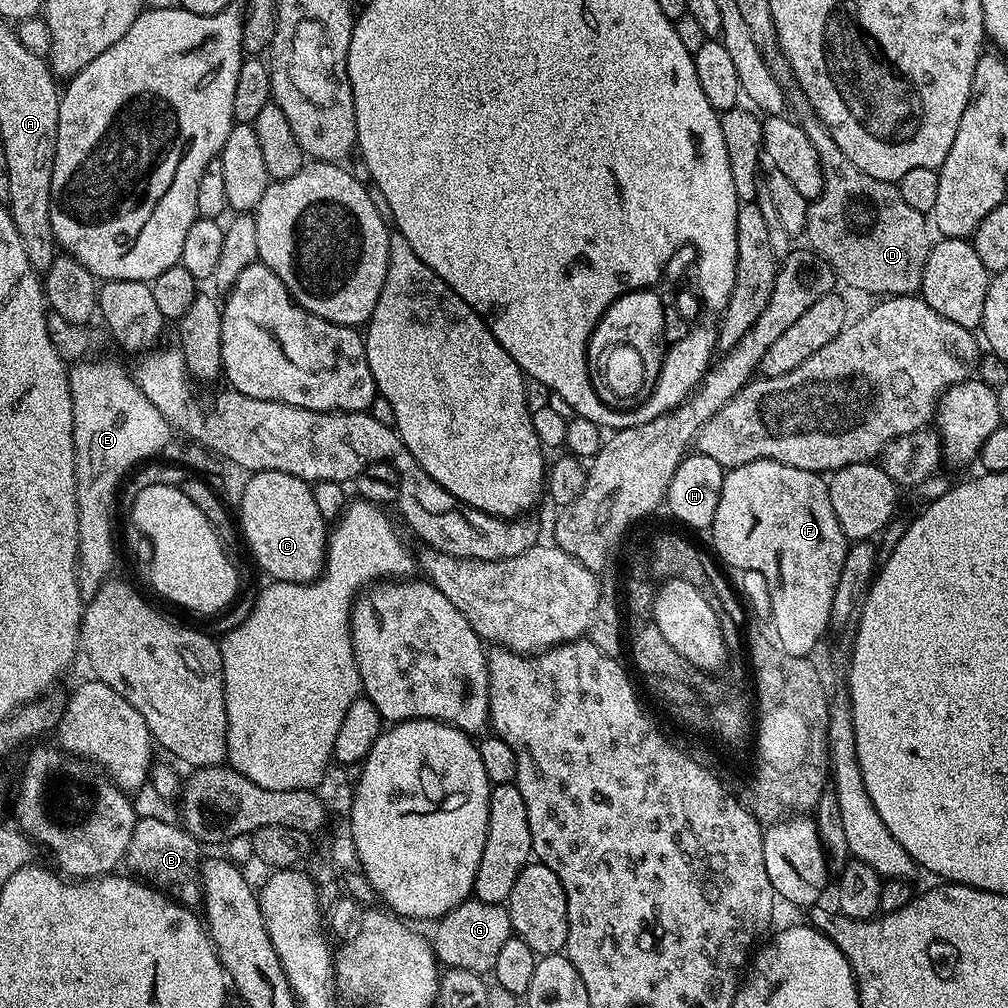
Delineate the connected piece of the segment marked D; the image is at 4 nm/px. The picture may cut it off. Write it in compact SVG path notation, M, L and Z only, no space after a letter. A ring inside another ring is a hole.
M804 110L798 116L798 123L814 142L814 150L818 150L820 165L824 171L824 189L818 198L808 205L808 227L806 239L808 238L811 251L827 262L837 277L844 280L852 288L860 292L873 292L876 298L887 298L889 296L911 296L919 293L922 282L922 270L926 266L926 258L930 254L934 240L928 237L930 224L925 213L914 210L903 199L899 187L893 181L870 178L870 174L862 174L838 150L838 142L828 132L828 128L816 117L811 110Z

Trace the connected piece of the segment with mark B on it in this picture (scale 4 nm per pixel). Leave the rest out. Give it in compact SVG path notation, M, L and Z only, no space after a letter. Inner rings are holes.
M141 815L134 826L130 846L126 850L123 863L127 871L143 883L172 897L185 908L195 909L202 900L200 886L201 845L179 823L159 820L156 816Z

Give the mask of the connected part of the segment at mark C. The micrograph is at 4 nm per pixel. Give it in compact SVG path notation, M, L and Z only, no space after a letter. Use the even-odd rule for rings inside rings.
M253 472L238 507L239 531L244 531L244 540L257 566L269 572L273 581L309 584L324 571L330 528L318 511L309 481L294 478L294 474Z

